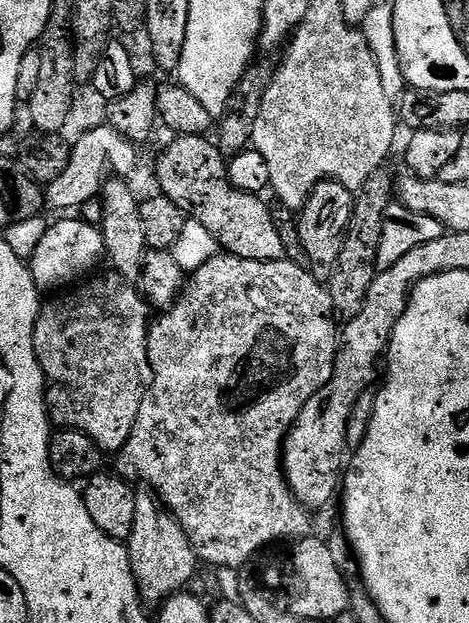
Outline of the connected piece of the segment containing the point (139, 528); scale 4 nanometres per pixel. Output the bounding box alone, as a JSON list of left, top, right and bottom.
[126,493,201,604]

